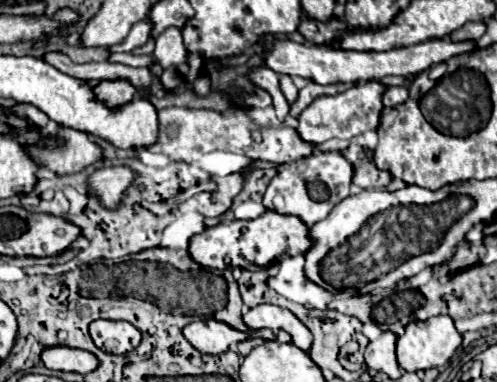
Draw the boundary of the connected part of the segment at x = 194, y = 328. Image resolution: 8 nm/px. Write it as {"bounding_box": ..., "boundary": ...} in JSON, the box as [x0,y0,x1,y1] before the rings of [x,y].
{"bounding_box":[182,317,248,353],"boundary":[[[213,317],[209,319],[196,318],[182,329],[184,337],[202,353],[224,353],[232,343],[248,339],[246,333],[240,333],[226,323],[220,323]]]}

